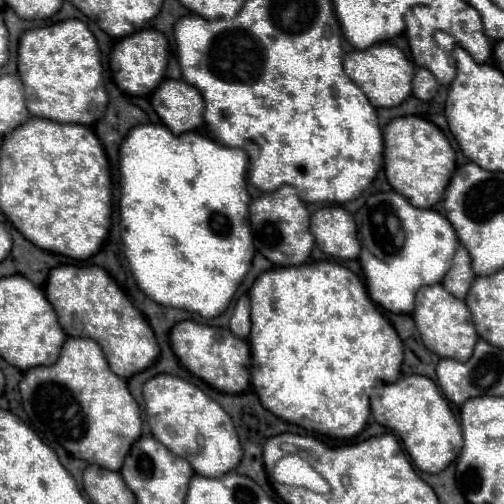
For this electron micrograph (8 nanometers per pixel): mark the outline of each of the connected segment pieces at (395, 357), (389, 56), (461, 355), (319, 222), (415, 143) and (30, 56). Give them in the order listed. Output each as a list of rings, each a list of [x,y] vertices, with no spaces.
[[[312,261],[306,265],[298,267],[274,267],[270,271],[264,271],[256,283],[250,289],[250,307],[251,307],[251,331],[250,331],[250,348],[251,348],[251,386],[255,393],[258,393],[262,405],[272,411],[276,417],[296,423],[304,427],[309,434],[320,437],[329,437],[331,439],[344,439],[344,441],[356,438],[360,431],[364,429],[368,417],[370,417],[370,393],[382,383],[394,383],[400,377],[400,365],[402,365],[402,341],[390,321],[376,309],[374,301],[366,293],[366,287],[362,281],[344,265],[330,263],[330,261]]]
[[[378,43],[372,45],[370,49],[348,53],[344,57],[344,71],[366,93],[368,101],[374,107],[396,107],[412,91],[412,75],[416,67],[406,59],[406,55],[398,47],[388,43]]]
[[[440,283],[418,289],[416,307],[414,307],[412,317],[416,321],[416,329],[420,333],[422,343],[432,353],[436,353],[440,357],[452,357],[456,361],[466,361],[470,357],[470,353],[474,351],[478,333],[474,329],[470,311],[462,299],[454,297],[452,293],[446,293],[446,289],[442,289]]]
[[[340,205],[318,209],[310,217],[310,231],[316,237],[316,245],[332,257],[356,259],[360,255],[356,223],[352,215]]]
[[[396,117],[384,127],[384,171],[394,191],[402,193],[414,207],[434,207],[452,177],[454,149],[444,133],[422,117]]]
[[[80,19],[28,29],[18,45],[18,75],[26,89],[26,107],[34,117],[94,125],[106,111],[108,95],[102,78],[100,49],[92,31]]]

